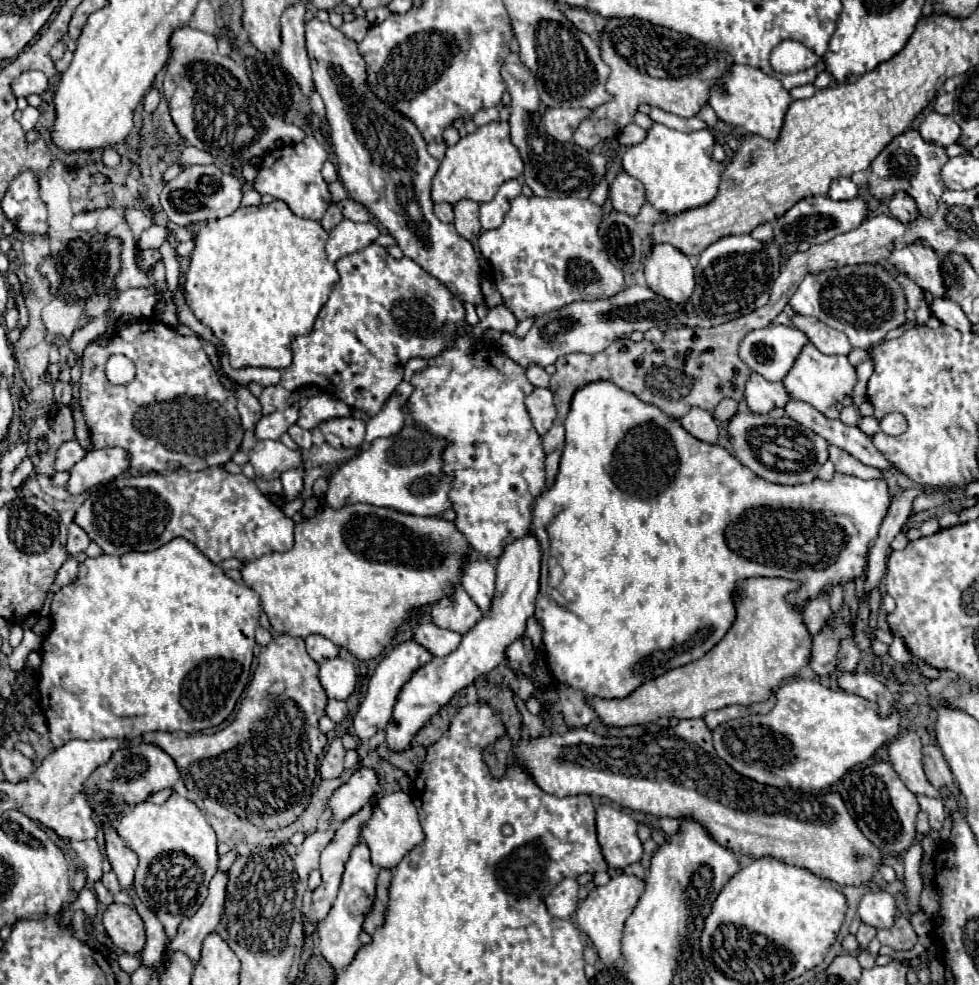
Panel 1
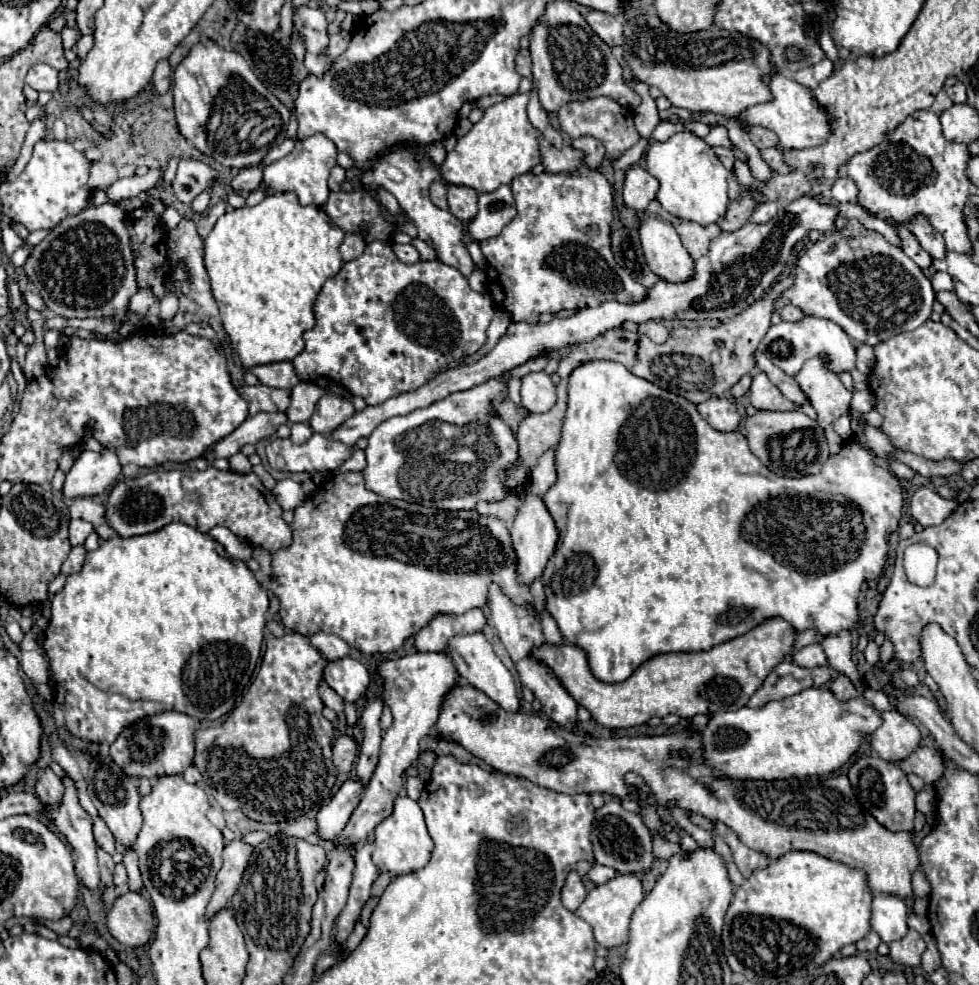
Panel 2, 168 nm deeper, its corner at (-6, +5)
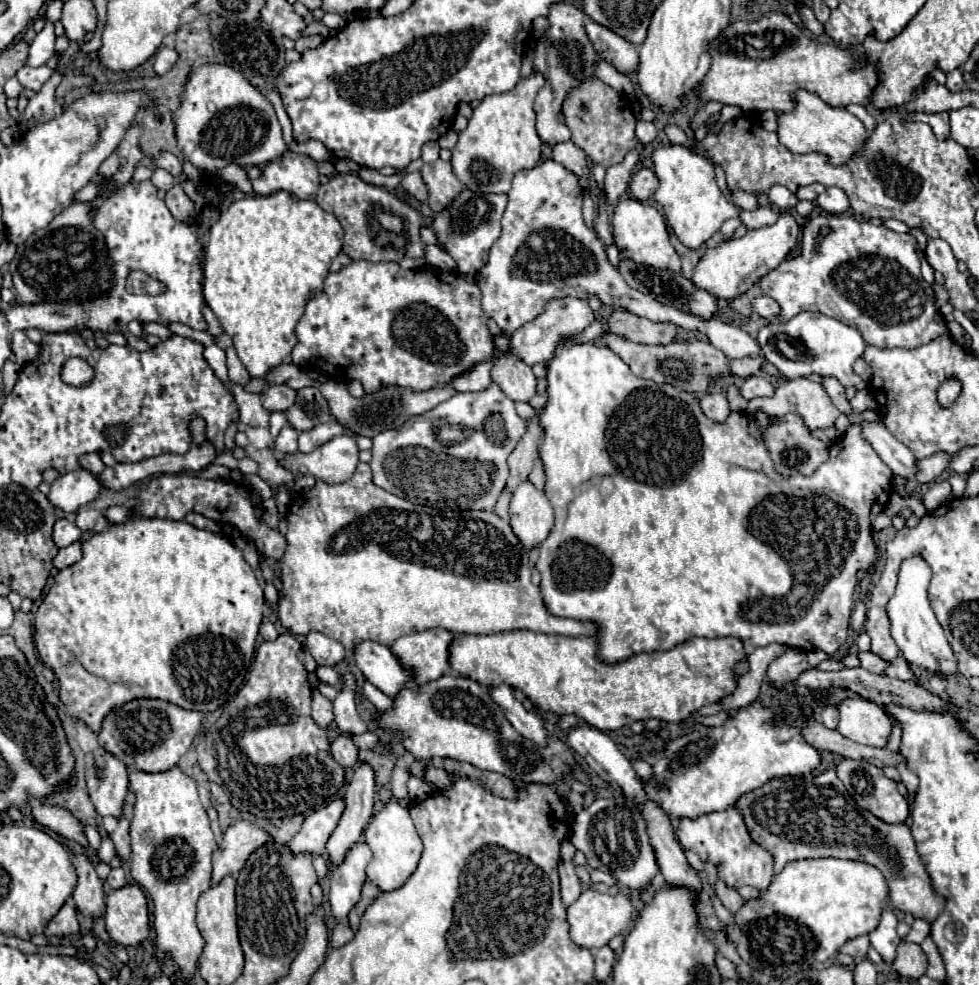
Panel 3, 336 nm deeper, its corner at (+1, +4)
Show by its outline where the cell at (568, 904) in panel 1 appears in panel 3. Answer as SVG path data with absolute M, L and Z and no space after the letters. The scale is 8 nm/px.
M559 863L559 877L561 877L561 899L563 905L569 907L571 903L575 903L575 899L581 895L583 887L581 887L581 879L575 873L573 863Z

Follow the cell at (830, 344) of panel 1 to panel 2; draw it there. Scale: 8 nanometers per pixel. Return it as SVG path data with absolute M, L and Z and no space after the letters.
M784 306L782 310L780 310L780 314L782 314L782 320L786 320L786 322L798 322L798 320L802 320L806 314L802 312L802 310L798 310L796 306Z

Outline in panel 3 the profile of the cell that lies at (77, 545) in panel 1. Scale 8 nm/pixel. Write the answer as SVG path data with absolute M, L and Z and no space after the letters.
M57 519L55 527L53 527L53 541L57 547L67 547L73 541L79 541L81 531L75 523L67 521L67 519Z

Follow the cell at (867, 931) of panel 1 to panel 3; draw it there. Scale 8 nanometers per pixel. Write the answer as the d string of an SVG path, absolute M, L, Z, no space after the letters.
M861 935L861 937L855 937L855 939L847 941L839 949L839 953L847 953L847 955L851 955L855 959L863 959L863 957L867 957L867 949L869 949L869 937Z

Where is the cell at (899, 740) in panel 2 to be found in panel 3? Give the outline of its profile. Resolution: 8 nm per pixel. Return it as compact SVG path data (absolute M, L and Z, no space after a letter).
M863 697L843 699L839 705L839 725L837 731L861 745L871 747L885 747L887 737L893 729L891 717L885 709L873 701Z

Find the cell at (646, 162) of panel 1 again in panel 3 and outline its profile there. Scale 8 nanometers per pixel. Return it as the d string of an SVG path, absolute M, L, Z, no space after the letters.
M669 145L669 147L659 147L653 153L653 163L655 163L653 171L657 173L661 183L655 193L655 201L663 205L667 223L671 225L673 233L685 247L699 249L703 243L707 243L713 237L713 233L719 231L723 221L739 217L741 207L731 203L729 197L721 193L715 181L713 165L705 157L681 145Z

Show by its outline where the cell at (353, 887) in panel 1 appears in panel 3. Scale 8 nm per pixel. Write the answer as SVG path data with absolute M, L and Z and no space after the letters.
M365 841L355 843L345 855L343 863L333 867L331 871L331 893L329 903L335 919L347 917L347 913L355 907L361 895L361 887L365 883L365 867L371 861L373 853Z

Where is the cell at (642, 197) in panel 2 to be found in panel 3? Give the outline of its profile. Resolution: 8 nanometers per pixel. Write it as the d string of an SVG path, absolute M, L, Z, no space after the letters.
M641 169L633 175L633 181L631 181L631 193L635 199L639 201L647 201L653 197L653 193L657 191L659 187L659 179L657 175L653 173L653 169Z

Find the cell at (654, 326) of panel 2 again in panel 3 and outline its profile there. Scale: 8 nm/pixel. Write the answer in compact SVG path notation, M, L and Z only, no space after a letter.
M615 309L609 313L607 329L627 341L643 345L669 345L677 339L679 331L673 323L655 323L625 309Z

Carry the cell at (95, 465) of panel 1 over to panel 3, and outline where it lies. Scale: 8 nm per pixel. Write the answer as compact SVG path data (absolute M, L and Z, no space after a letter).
M87 469L71 471L57 477L55 483L51 483L49 501L53 507L65 513L75 513L79 507L97 499L99 487L99 479Z

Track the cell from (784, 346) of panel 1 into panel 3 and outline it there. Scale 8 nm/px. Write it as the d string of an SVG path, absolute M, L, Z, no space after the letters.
M801 311L793 319L785 323L767 323L759 335L757 343L765 355L767 361L779 367L781 373L785 373L789 379L805 377L811 373L817 375L831 375L839 379L845 387L857 387L863 389L865 383L853 373L853 363L863 357L865 351L865 341L861 333L855 327L849 327L833 317L827 317L823 313L811 313L811 311Z

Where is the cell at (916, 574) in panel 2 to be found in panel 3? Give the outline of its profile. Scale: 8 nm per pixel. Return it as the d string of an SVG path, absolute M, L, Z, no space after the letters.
M919 557L907 559L901 565L895 595L887 603L887 617L891 621L891 637L895 639L903 657L911 665L919 665L929 671L943 671L943 675L953 677L957 671L957 663L955 663L955 655L953 655L947 639L945 639L943 627L937 623L935 613L929 605L929 597L927 597L929 581L931 581L931 569L923 559L919 559Z

